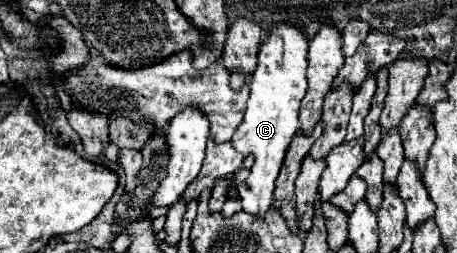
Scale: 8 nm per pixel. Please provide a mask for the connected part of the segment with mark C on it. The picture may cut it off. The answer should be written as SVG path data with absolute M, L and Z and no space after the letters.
M278 23L262 43L262 49L258 53L258 69L254 71L250 79L250 99L248 109L238 125L236 133L232 135L232 145L236 151L244 156L254 155L256 163L250 171L250 177L238 187L242 207L246 213L252 215L264 215L266 209L274 201L274 181L280 173L286 149L290 147L298 125L298 109L300 101L306 95L306 61L308 55L308 37L294 25Z

